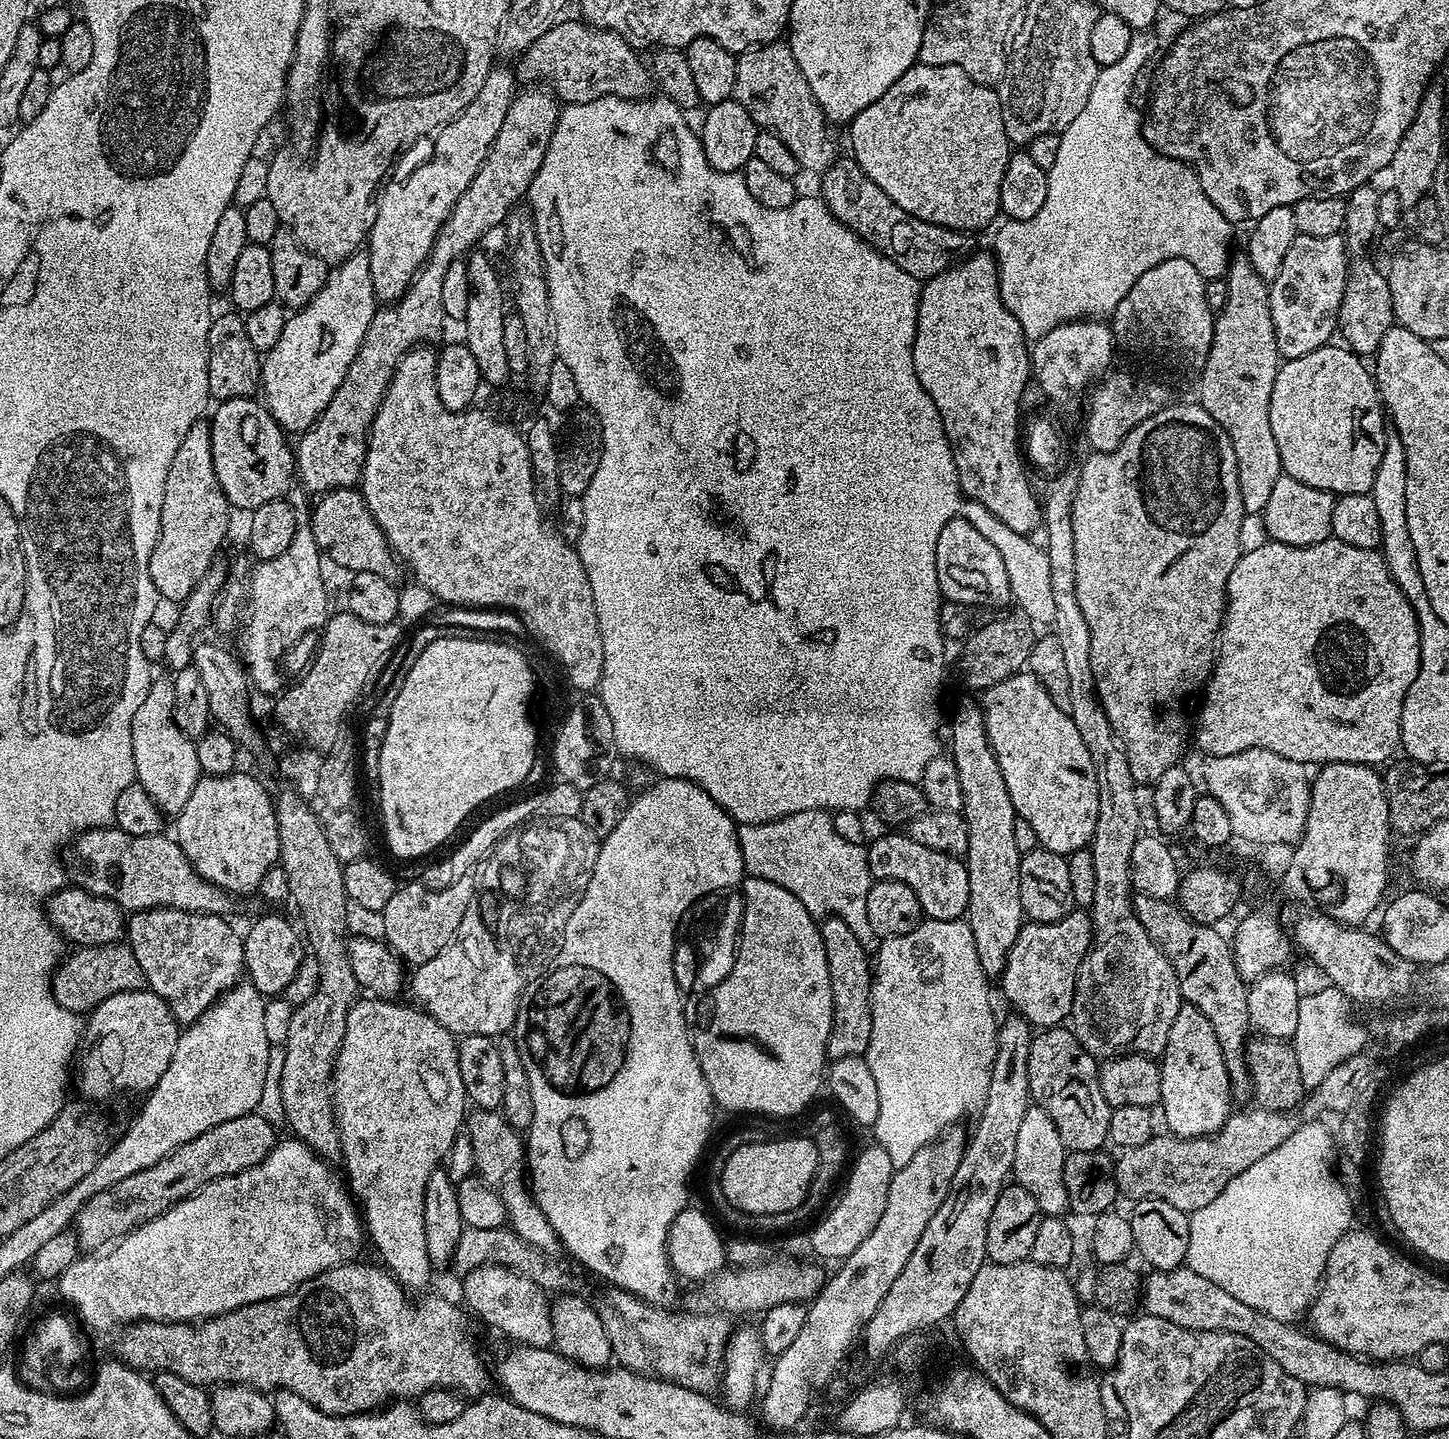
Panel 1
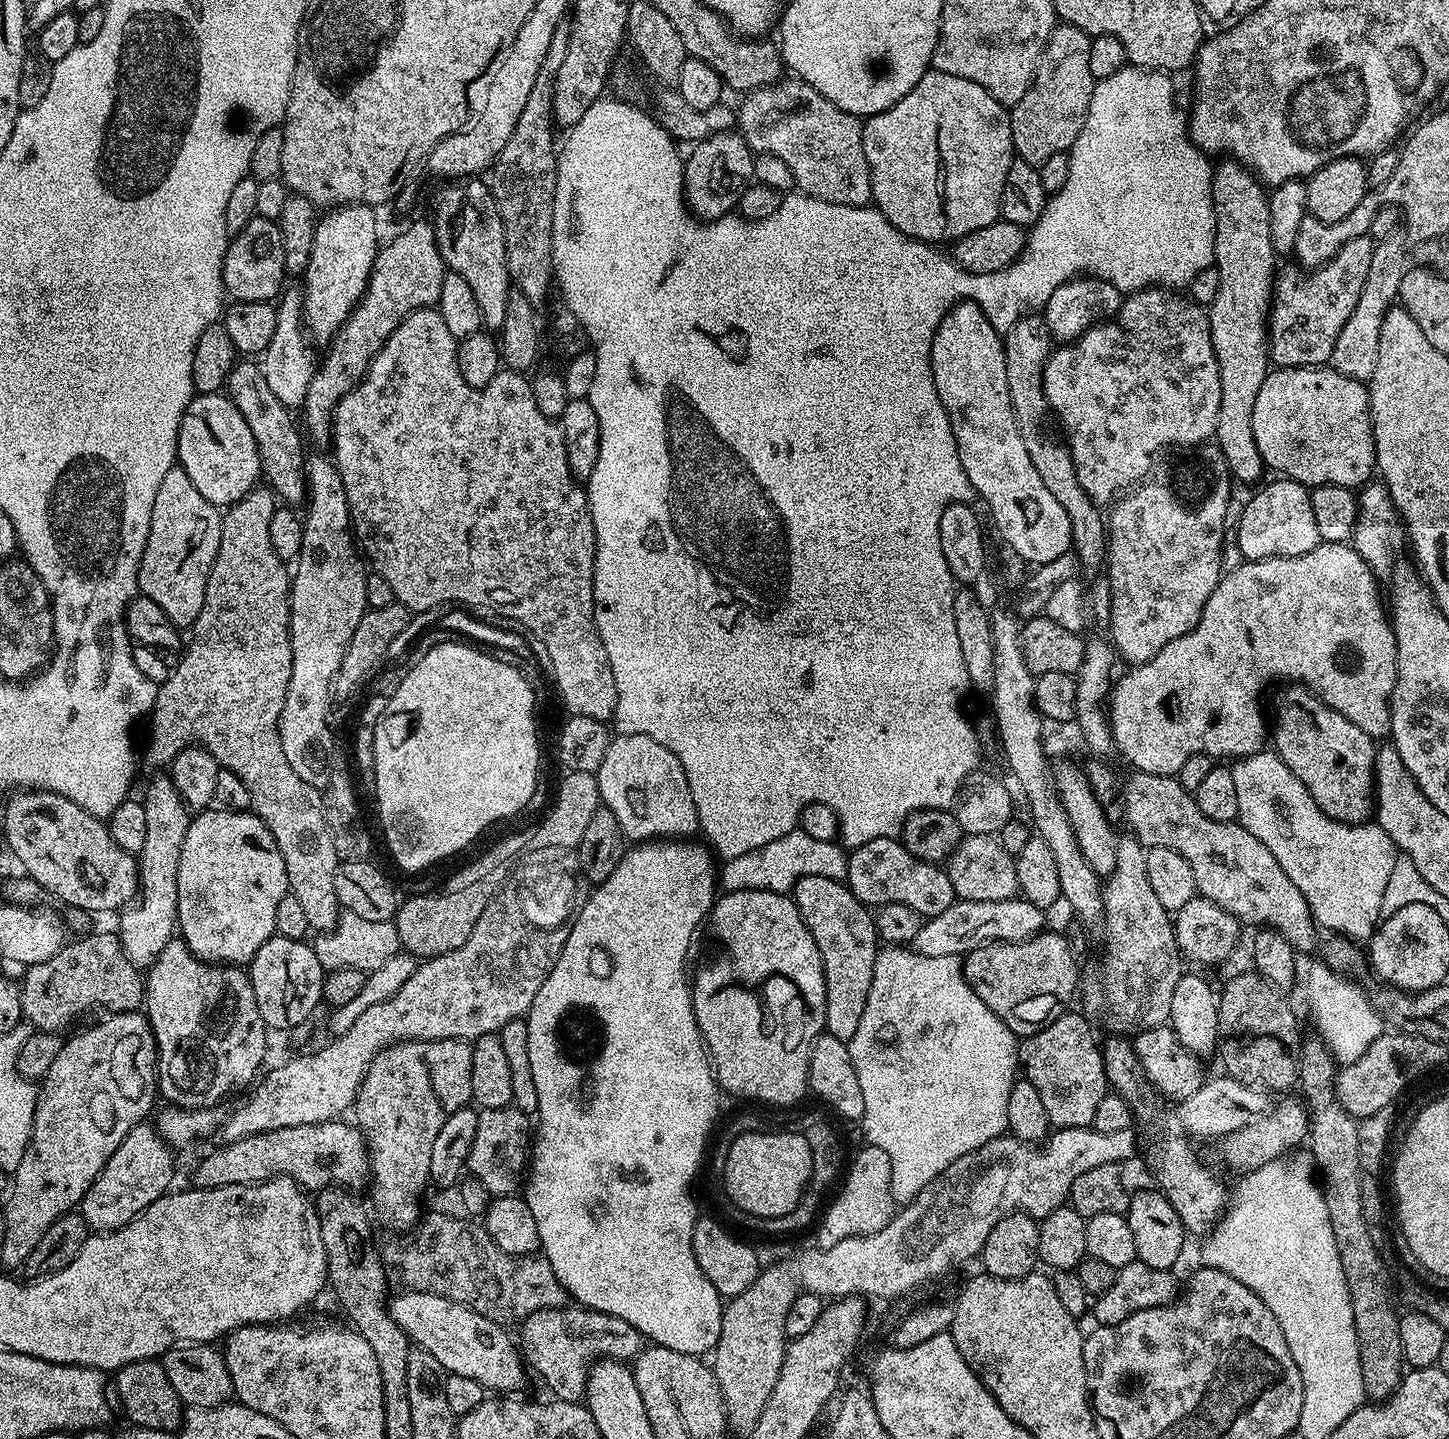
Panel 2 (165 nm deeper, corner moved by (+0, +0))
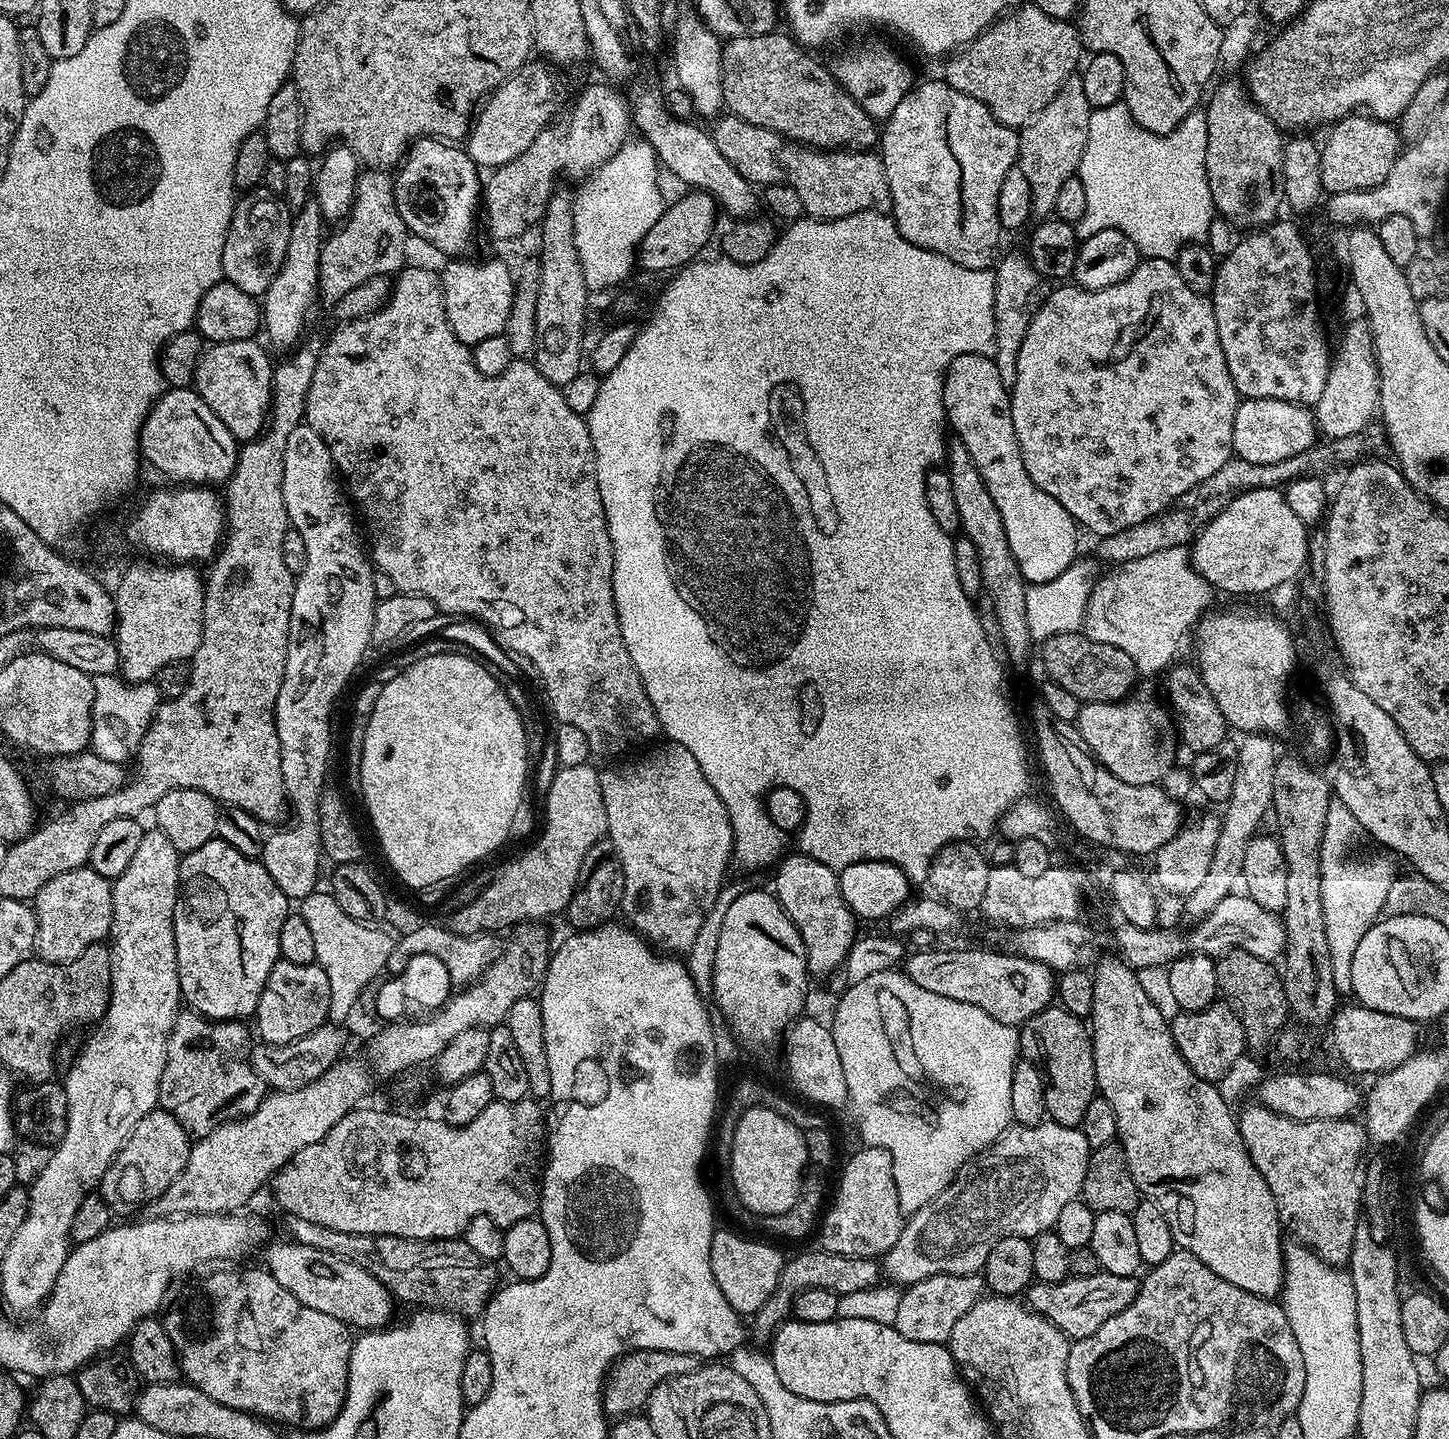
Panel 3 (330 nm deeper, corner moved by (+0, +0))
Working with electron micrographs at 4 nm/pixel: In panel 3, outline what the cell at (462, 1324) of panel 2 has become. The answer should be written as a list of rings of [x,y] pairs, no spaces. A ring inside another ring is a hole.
[[[269,1243],[263,1249],[265,1252],[262,1264],[272,1275],[274,1282],[278,1282],[278,1286],[286,1286],[286,1290],[290,1290],[290,1294],[294,1294],[298,1302],[310,1306],[310,1310],[322,1310],[322,1314],[330,1314],[330,1318],[338,1318],[353,1329],[360,1328],[356,1330],[382,1328],[393,1319],[394,1297],[374,1274],[368,1273],[352,1261],[314,1249],[313,1246],[287,1243]]]

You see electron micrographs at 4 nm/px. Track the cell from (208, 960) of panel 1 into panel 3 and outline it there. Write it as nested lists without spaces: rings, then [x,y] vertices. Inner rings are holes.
[[[199,1012],[179,1013],[168,1039],[168,1057],[160,1079],[159,1107],[174,1117],[193,1137],[210,1134],[220,1124],[249,1116],[264,1101],[266,1085],[249,1060],[247,1023],[238,1020],[209,1020]]]

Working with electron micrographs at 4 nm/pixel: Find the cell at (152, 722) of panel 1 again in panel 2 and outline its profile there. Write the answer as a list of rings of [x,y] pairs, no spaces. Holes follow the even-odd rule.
[[[171,775],[156,776],[148,784],[148,789],[142,795],[142,803],[146,810],[146,842],[138,853],[140,869],[140,891],[135,900],[119,913],[120,928],[118,935],[126,950],[126,958],[134,962],[137,968],[147,969],[162,954],[162,946],[173,939],[178,928],[176,907],[178,906],[178,862],[182,854],[182,842],[186,842],[186,830],[190,819],[190,810],[182,802],[178,790],[174,786]]]

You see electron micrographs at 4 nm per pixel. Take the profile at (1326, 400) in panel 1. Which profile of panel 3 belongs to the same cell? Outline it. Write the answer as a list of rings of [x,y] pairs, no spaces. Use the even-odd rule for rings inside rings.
[[[1244,398],[1234,414],[1232,450],[1246,462],[1282,462],[1286,458],[1294,458],[1294,454],[1302,454],[1317,440],[1316,417],[1302,404],[1291,404],[1274,398]]]

